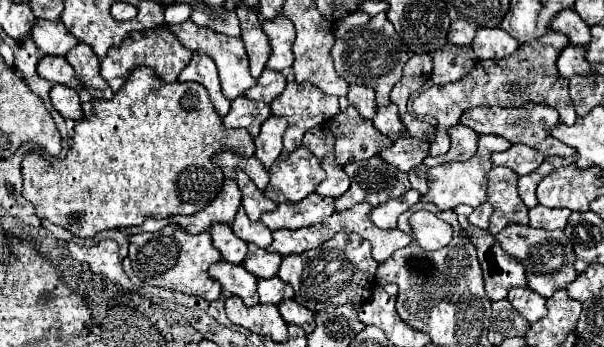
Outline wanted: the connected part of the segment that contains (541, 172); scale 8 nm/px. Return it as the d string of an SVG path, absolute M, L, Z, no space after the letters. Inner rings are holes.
M545 158L545 162L535 170L535 172L531 172L531 174L527 174L527 176L521 176L519 178L519 196L521 196L521 200L523 200L523 204L527 206L527 208L535 208L537 206L537 194L535 194L535 188L537 188L537 184L551 172L551 170L555 170L555 168L559 168L559 166L569 166L569 164L573 164L575 162L575 158Z

